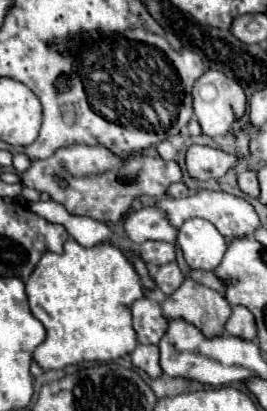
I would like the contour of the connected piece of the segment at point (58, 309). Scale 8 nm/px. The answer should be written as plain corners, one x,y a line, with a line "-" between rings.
70,238
62,254
46,252
26,280
26,296
30,312
46,328
44,342
32,352
44,370
82,362
112,362
130,354
138,344
130,306
144,296
144,290
128,256
112,244
84,248

